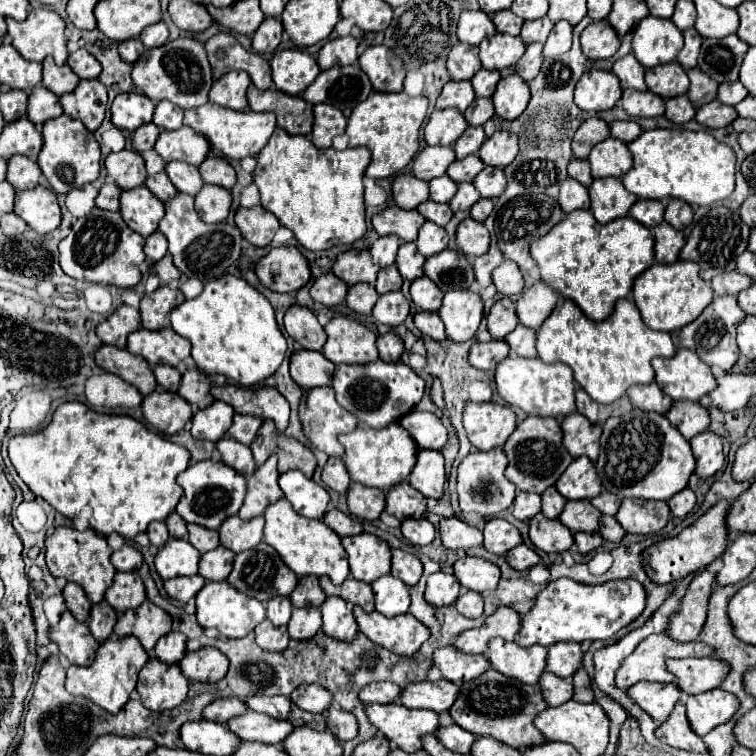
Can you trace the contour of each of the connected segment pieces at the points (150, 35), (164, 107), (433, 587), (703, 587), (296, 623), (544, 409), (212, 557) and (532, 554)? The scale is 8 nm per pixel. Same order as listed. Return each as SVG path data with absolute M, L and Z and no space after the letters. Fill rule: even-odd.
M163 22L147 26L139 36L139 40L145 44L145 48L157 48L157 46L165 44L167 38L169 38L169 30L167 30L167 26Z
M161 100L155 106L153 124L157 124L163 130L177 130L183 126L183 110L179 106L171 104L169 100Z
M437 572L427 578L427 590L425 590L425 600L433 608L445 608L453 606L455 600L459 598L461 584L453 574L447 572Z
M703 570L693 578L679 612L675 614L675 618L671 618L669 624L673 640L691 642L699 636L707 620L707 600L711 598L713 584L715 584L715 574L707 570Z
M293 608L293 616L287 628L293 640L313 638L321 630L321 610L319 608Z
M507 356L495 368L495 384L499 396L509 406L517 406L527 414L565 418L571 412L575 412L575 378L567 364L545 364L539 358Z
M219 546L201 556L199 574L205 580L227 580L227 576L231 574L231 568L233 568L233 558L235 558L235 552Z
M519 544L519 546L515 546L513 550L509 550L509 552L505 554L505 560L507 560L507 564L509 564L511 568L515 568L515 570L519 570L519 572L529 570L529 568L533 568L533 566L537 566L537 564L541 562L541 558L537 556L537 552L531 550L531 548L527 548L525 544Z

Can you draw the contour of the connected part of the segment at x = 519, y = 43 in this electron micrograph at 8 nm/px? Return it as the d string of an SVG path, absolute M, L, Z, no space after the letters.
M495 34L479 44L479 58L487 70L503 70L515 66L525 52L525 44L519 36Z

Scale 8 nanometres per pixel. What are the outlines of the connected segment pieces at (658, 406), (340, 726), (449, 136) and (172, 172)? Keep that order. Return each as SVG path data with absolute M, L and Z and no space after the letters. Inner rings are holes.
M655 382L643 386L631 386L627 390L627 396L633 402L633 406L641 410L653 410L659 414L667 414L667 408L671 408L673 404L673 400L667 394L663 394Z
M329 708L329 716L327 716L327 726L331 728L331 732L341 740L353 740L359 734L359 726L355 716L351 716L345 710L337 710L337 708Z
M435 110L425 126L425 142L429 146L453 146L455 140L465 132L465 128L467 122L459 110Z
M177 160L175 162L167 162L165 164L165 172L167 172L167 176L171 178L171 182L175 184L175 188L179 192L195 196L201 190L201 186L203 186L199 168L191 166L187 162L177 162Z

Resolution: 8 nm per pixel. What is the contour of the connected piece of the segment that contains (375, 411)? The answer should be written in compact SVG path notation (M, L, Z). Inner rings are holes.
M371 362L371 364L341 364L335 370L331 386L335 388L337 402L357 416L369 428L385 428L391 422L397 422L407 412L411 412L423 398L425 382L403 362Z

